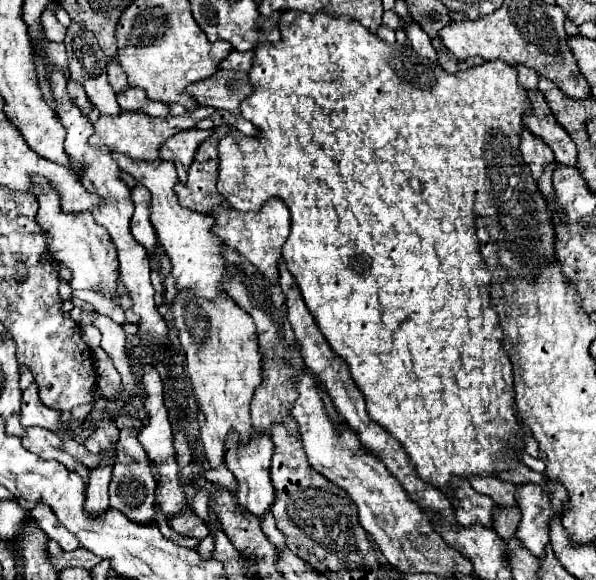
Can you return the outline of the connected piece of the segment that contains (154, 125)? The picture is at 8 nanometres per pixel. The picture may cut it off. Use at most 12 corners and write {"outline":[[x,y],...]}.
{"outline":[[145,112],[99,116],[89,142],[135,160],[197,120]]}

